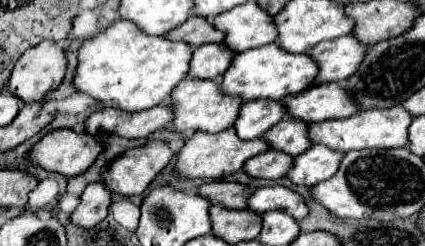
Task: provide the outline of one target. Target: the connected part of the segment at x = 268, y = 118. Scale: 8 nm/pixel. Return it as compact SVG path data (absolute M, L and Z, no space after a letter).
M248 101L240 107L234 129L240 139L258 139L284 117L286 109L282 101Z

